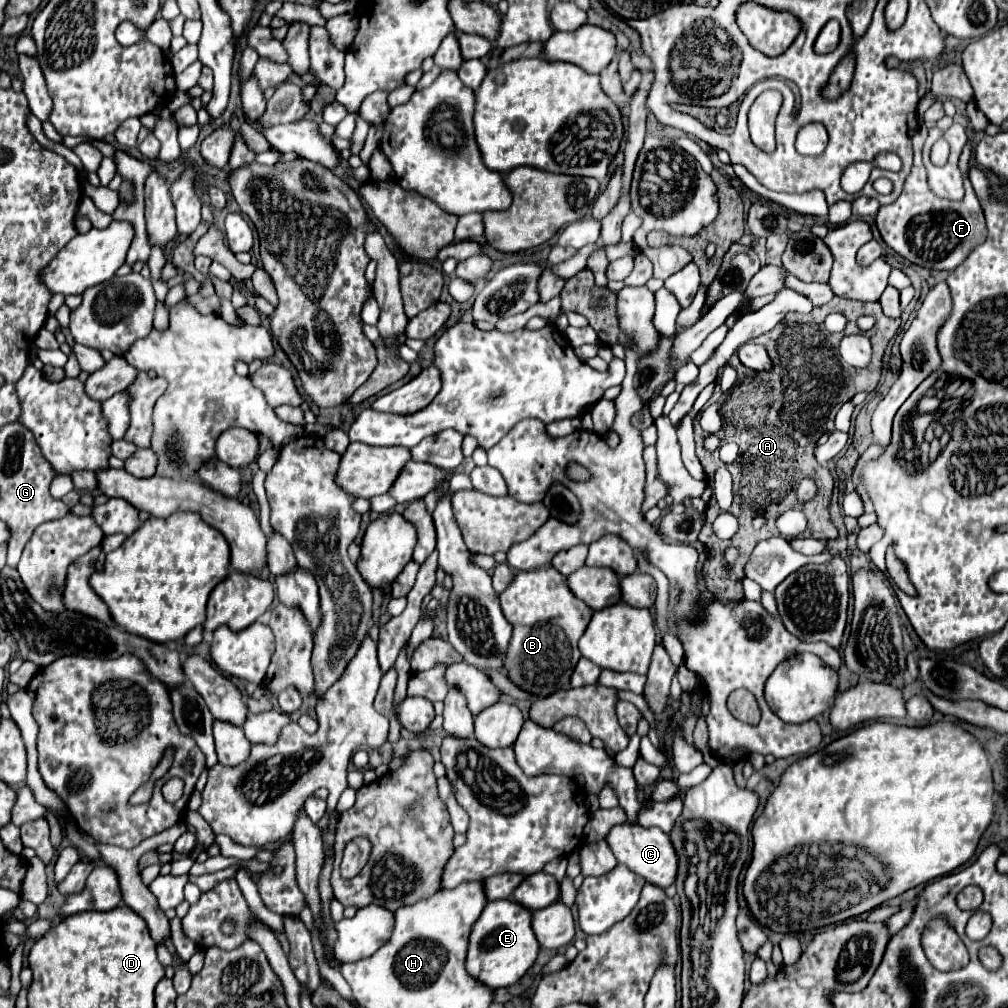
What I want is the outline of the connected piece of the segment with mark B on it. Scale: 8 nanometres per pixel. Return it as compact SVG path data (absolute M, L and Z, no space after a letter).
M553 566L519 572L509 588L499 594L499 602L507 622L513 626L503 666L507 678L533 698L545 698L557 690L569 688L571 674L581 658L577 642L593 612L567 590L565 576Z

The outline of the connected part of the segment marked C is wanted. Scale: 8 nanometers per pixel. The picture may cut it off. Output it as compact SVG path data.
M619 824L613 826L611 832L605 838L615 854L615 858L625 864L633 874L643 876L649 884L655 884L659 888L667 888L675 882L677 878L677 868L679 868L679 858L677 852L671 844L669 834L665 834L659 828L643 828L643 826L631 826L631 824Z

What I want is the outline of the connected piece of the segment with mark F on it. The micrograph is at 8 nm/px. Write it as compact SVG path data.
M921 126L919 132L913 136L913 168L903 184L901 196L887 206L881 206L877 212L877 228L881 232L881 238L889 248L893 248L903 258L911 260L913 264L919 264L923 268L933 270L955 270L975 246L979 246L985 236L985 218L981 204L975 196L975 190L969 182L969 161L971 159L971 146L964 146L959 159L959 168L963 174L965 198L963 200L945 200L937 198L925 176L925 166L921 162L921 148L927 136L927 128Z

